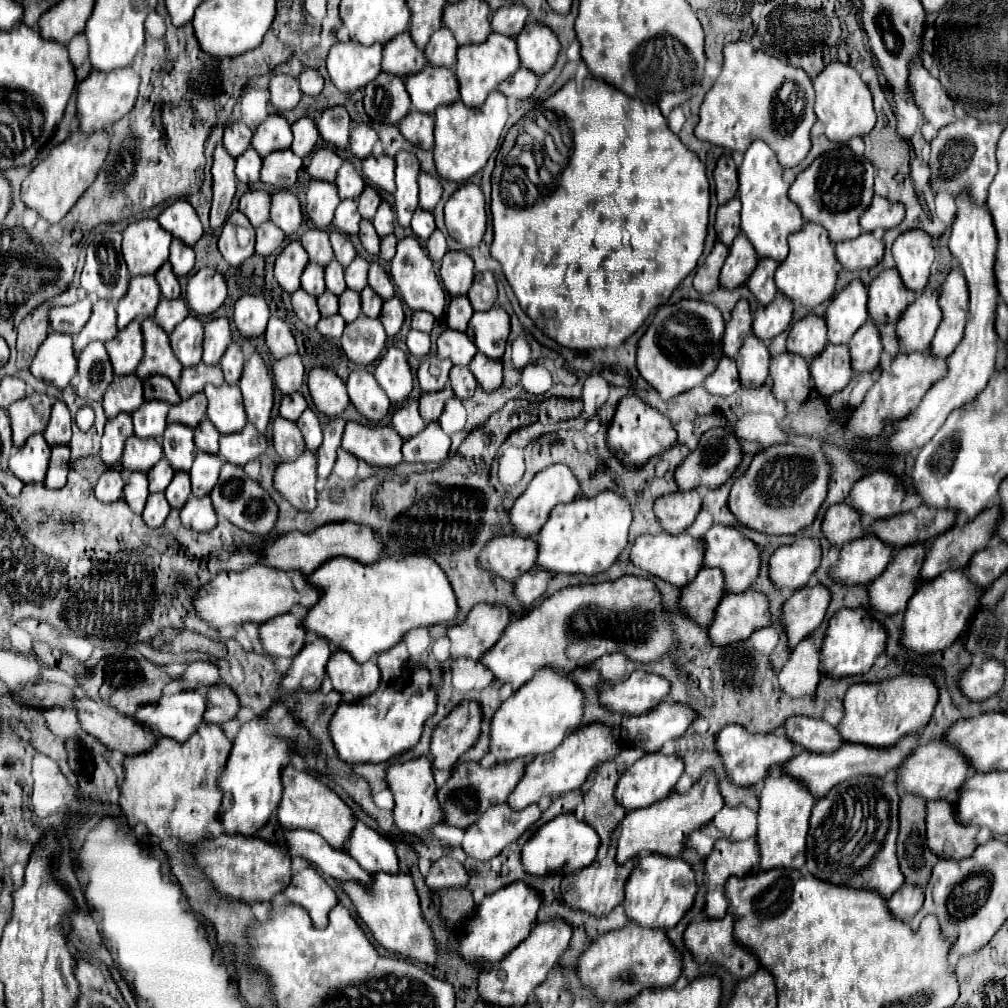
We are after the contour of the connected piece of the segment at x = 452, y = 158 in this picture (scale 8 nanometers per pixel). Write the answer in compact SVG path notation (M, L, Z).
M500 90L490 92L486 104L478 108L466 108L462 100L438 108L434 114L434 162L438 176L454 182L466 182L472 174L482 170L498 146L500 134L508 120L508 100Z

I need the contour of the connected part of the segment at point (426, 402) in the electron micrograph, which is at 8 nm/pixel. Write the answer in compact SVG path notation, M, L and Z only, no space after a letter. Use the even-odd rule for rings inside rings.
M446 386L444 390L438 390L438 392L428 392L428 394L422 394L420 396L420 408L422 408L422 418L428 422L432 420L438 420L444 406L446 406L446 400L454 398L454 390L450 386Z

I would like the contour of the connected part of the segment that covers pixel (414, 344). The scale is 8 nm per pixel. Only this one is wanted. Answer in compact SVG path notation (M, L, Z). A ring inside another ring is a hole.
M410 330L408 332L408 350L412 356L416 358L424 358L430 352L430 334L428 332L420 332L420 330Z

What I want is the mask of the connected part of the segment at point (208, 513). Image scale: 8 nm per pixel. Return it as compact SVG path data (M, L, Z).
M190 496L190 500L180 510L180 518L186 528L192 528L196 532L212 530L218 524L210 496L202 496L202 498Z

